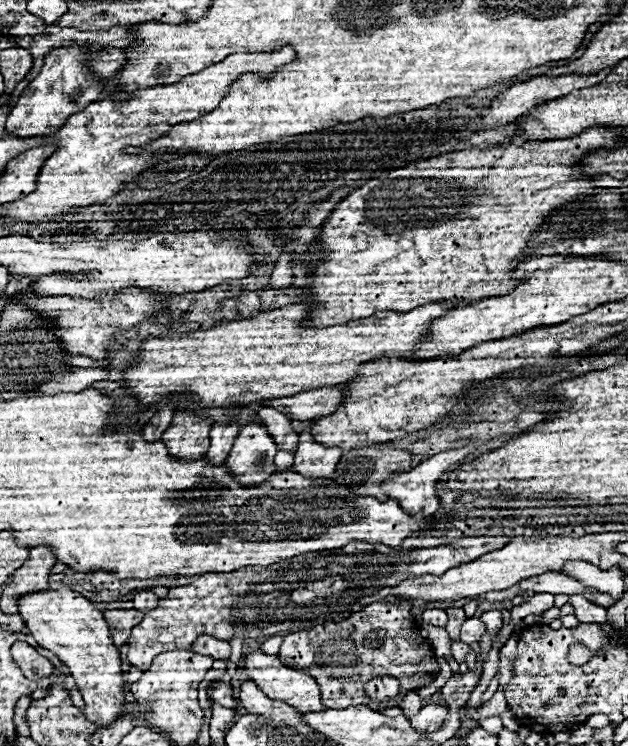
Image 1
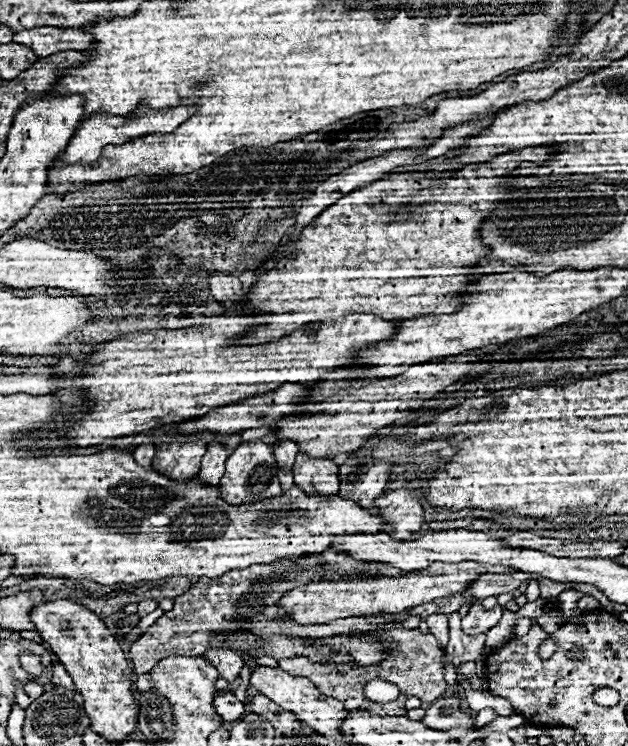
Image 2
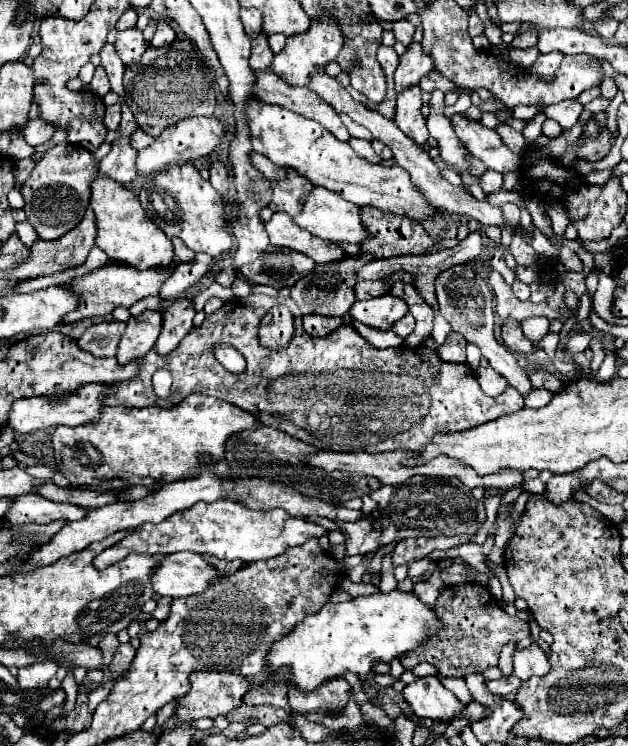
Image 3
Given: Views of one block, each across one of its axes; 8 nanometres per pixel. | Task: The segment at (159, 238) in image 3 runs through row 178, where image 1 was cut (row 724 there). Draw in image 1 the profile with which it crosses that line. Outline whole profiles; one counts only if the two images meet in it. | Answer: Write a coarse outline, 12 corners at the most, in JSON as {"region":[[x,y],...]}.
{"region":[[20,598],[38,646],[76,680],[98,728],[126,712],[122,660],[94,602]]}

